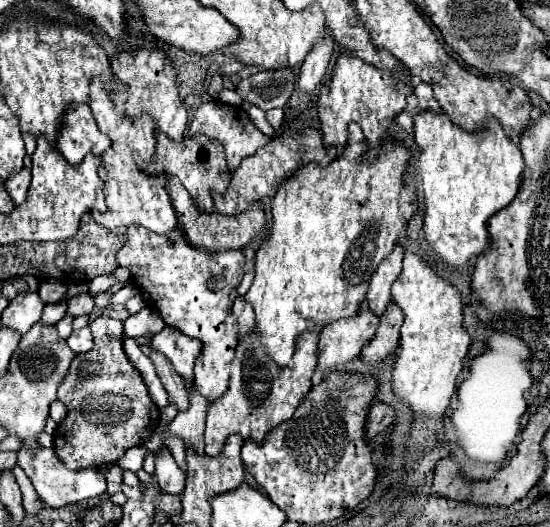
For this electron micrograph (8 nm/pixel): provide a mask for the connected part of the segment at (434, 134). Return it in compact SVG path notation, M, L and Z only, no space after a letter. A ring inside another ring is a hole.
M420 111L414 115L414 139L418 155L410 177L424 189L426 239L446 263L466 265L488 247L486 221L516 197L524 171L522 153L492 117L482 131L468 133L444 113Z

